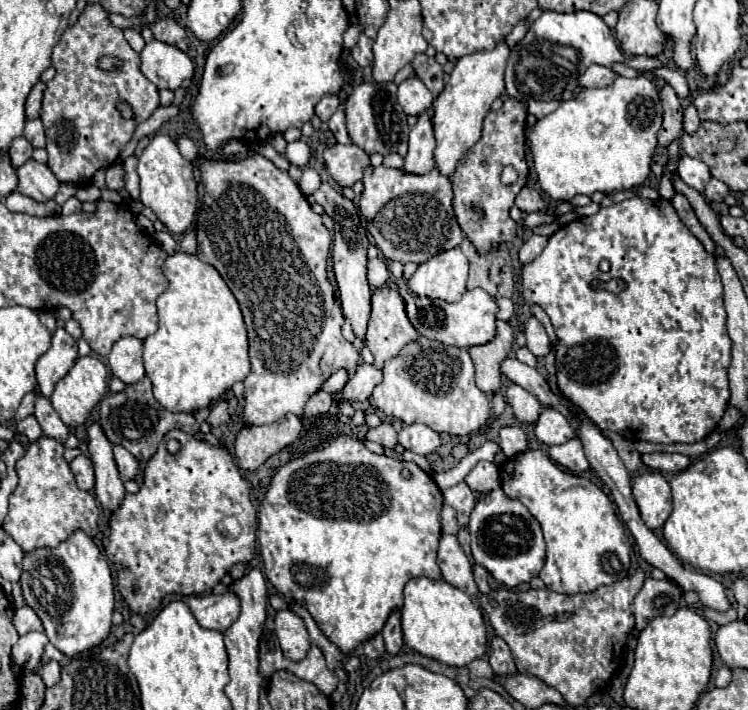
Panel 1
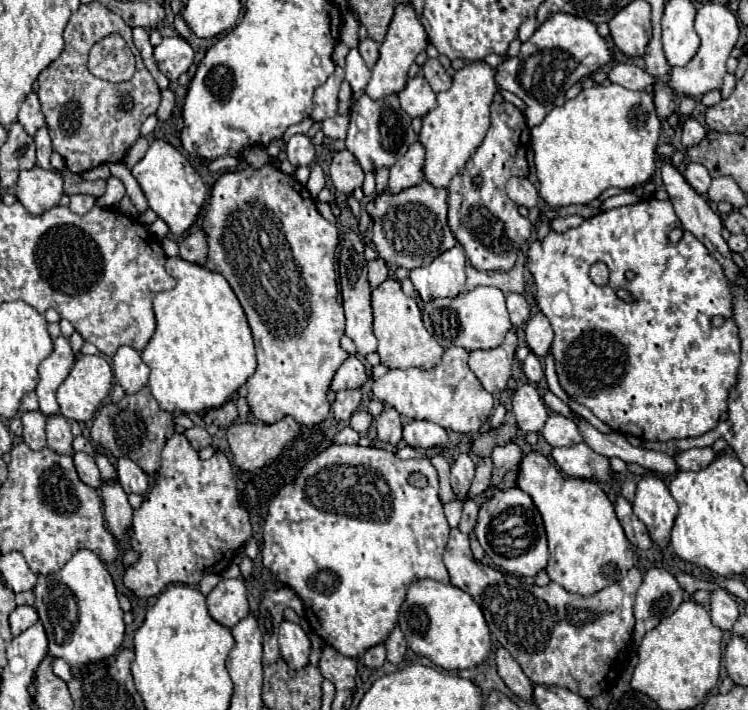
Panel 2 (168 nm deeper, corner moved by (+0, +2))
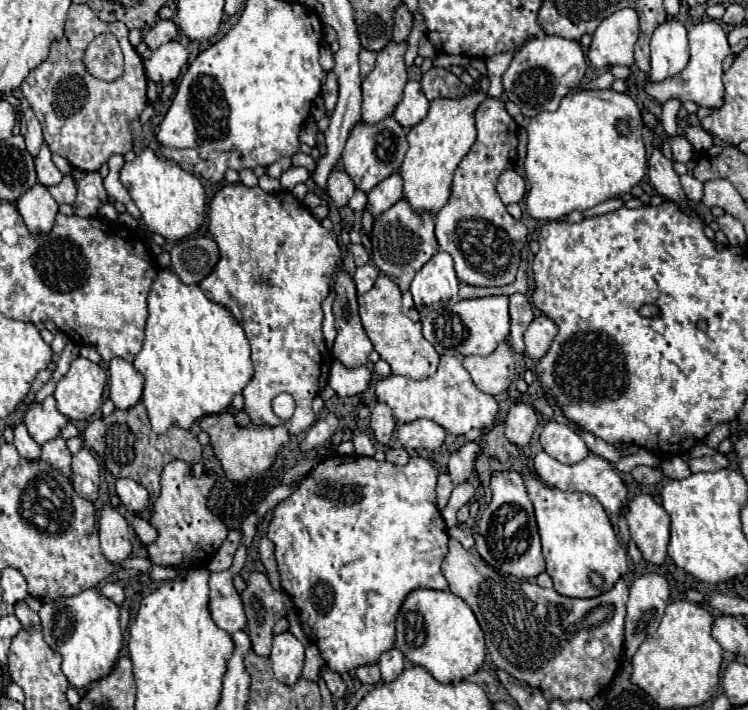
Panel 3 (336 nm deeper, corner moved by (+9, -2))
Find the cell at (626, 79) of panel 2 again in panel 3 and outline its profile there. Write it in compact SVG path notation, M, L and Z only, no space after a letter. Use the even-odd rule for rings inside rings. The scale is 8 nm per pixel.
M704 18L700 20L698 24L694 24L690 30L688 30L688 42L690 42L690 62L688 66L664 80L664 82L658 82L658 84L652 84L652 82L644 82L644 90L654 98L658 100L660 104L664 104L668 98L678 98L680 102L684 100L692 100L692 102L698 102L700 106L706 106L706 108L722 108L724 104L724 84L722 84L722 62L724 58L732 52L730 50L730 44L726 40L726 32L722 30L722 24L716 22L716 20L710 20L710 18Z

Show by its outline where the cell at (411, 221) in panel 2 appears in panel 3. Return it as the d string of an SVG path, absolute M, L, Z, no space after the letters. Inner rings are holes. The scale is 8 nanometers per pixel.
M406 200L396 202L388 208L376 222L372 230L372 260L374 264L390 276L402 292L408 290L414 274L438 252L438 242L434 238L434 218L428 212L414 212Z

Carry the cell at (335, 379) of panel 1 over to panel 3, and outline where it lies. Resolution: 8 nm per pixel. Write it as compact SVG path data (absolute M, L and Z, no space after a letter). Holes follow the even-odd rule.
M334 362L332 370L330 370L330 378L328 384L334 388L334 392L338 396L356 396L362 394L370 388L370 380L372 380L372 370L370 368L344 368L342 364Z

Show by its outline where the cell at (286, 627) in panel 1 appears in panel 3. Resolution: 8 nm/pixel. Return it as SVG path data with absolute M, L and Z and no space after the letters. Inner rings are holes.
M282 632L274 636L272 646L272 670L280 684L292 686L298 682L304 666L304 644L296 640L290 632Z

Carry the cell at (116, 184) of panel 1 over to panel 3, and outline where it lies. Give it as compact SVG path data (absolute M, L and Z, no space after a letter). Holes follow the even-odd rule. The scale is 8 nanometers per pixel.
M64 176L64 180L56 186L50 186L48 192L52 194L52 198L58 204L74 204L74 200L76 200L76 184L74 184L72 176Z

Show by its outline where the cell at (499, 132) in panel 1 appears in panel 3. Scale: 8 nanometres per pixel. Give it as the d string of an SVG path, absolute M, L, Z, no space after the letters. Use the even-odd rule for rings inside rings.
M486 98L478 108L476 108L476 142L470 148L470 152L462 158L454 172L454 182L452 182L452 194L448 204L436 214L436 240L444 252L448 252L454 258L454 268L458 274L458 280L470 286L506 286L512 284L516 278L516 270L520 266L520 252L528 242L528 230L520 220L514 220L508 212L506 206L502 204L498 192L496 192L496 182L498 176L512 168L516 160L516 146L518 146L518 124L514 118L506 112L504 102L500 98Z

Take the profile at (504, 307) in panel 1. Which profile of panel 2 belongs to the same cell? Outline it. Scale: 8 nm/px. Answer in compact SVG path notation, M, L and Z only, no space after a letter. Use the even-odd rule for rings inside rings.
M507 294L507 310L513 326L519 326L529 318L529 304L521 294Z

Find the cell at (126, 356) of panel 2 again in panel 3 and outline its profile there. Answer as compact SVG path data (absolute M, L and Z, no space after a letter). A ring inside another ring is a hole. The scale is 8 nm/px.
M122 358L110 362L110 400L118 410L132 408L142 398L142 388L144 376L130 362Z

